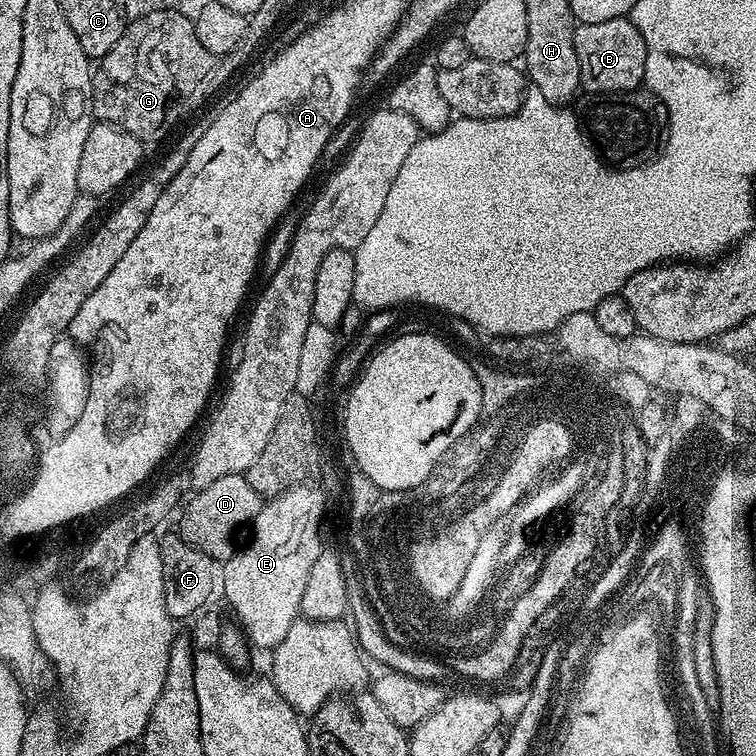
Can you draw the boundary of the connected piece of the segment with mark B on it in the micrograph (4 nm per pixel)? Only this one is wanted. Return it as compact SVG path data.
M619 16L606 22L577 23L574 50L578 54L580 80L587 93L629 92L644 84L646 42L631 19Z

